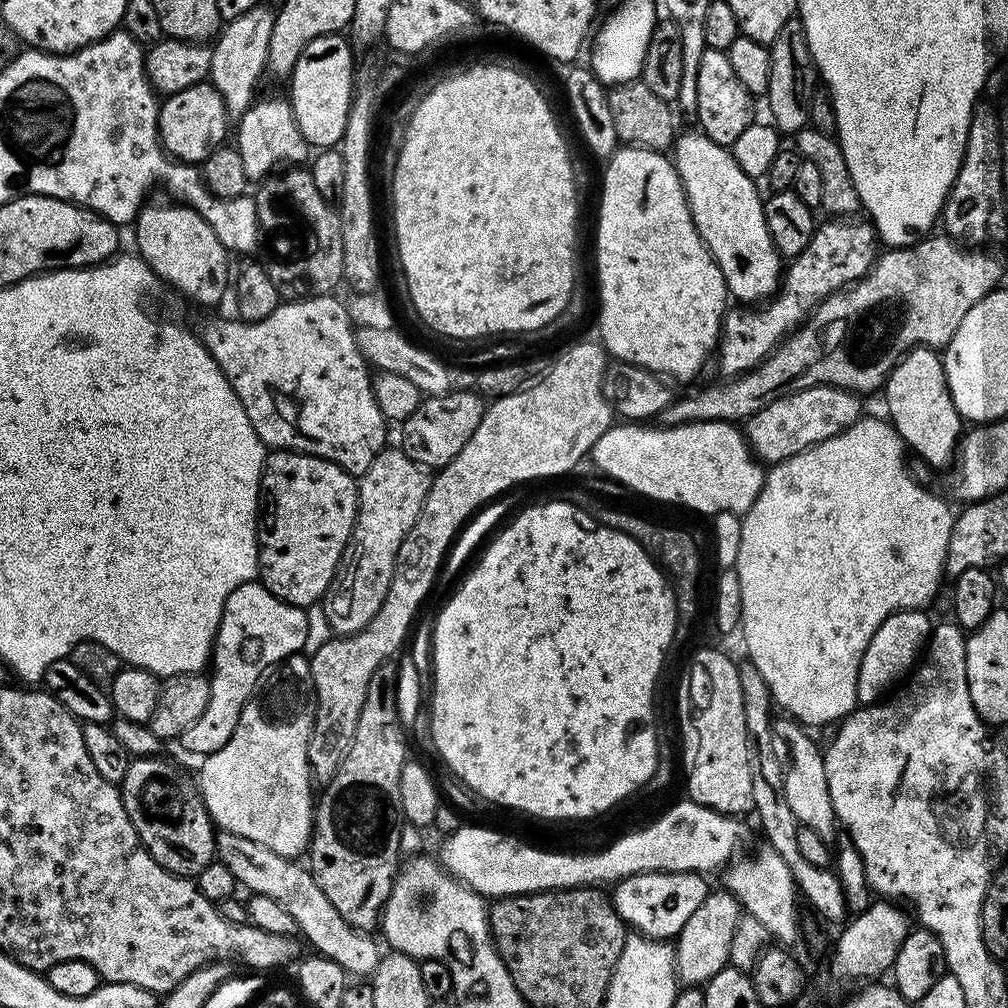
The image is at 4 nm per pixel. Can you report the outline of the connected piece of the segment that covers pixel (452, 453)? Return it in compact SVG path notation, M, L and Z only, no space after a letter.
M449 390L437 396L425 395L420 401L418 410L410 414L410 418L402 421L404 428L400 432L402 447L410 459L428 470L439 470L454 459L470 442L470 434L478 430L478 422L482 422L486 407L485 397L475 390L455 392Z

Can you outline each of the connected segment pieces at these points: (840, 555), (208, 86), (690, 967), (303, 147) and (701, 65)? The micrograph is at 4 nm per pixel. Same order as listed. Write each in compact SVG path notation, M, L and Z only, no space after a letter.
M861 418L853 422L853 424L838 435L826 438L820 444L815 444L811 448L805 449L804 452L794 454L792 457L786 458L780 463L773 463L767 469L764 485L758 494L756 501L748 512L742 516L742 546L738 546L738 558L736 559L735 572L738 574L738 582L742 582L742 618L740 619L739 631L744 632L744 644L748 647L747 659L758 670L758 674L762 674L762 678L766 678L766 682L772 691L772 699L777 705L780 704L785 708L787 715L791 719L799 722L801 725L808 724L828 724L839 722L848 716L851 712L855 712L858 705L856 703L856 691L858 690L858 666L862 666L862 654L866 654L866 646L870 646L870 638L874 638L874 630L878 630L878 626L882 626L882 622L886 622L886 618L895 612L906 612L909 610L927 609L927 604L936 596L936 591L940 588L940 576L945 575L944 563L946 562L946 550L950 546L950 530L954 519L954 508L951 508L946 501L940 496L935 496L928 488L923 488L918 481L912 477L912 472L908 469L908 464L904 461L904 452L906 453L906 445L904 439L896 433L896 429L892 427L887 419L867 420Z
M212 83L195 84L186 90L178 90L173 96L163 97L158 114L158 130L160 143L168 155L186 164L200 166L210 153L225 143L224 134L230 130L228 107Z
M727 890L709 891L707 898L690 914L686 926L682 926L680 935L675 937L676 979L684 986L703 986L714 974L729 967L728 955L730 942L734 938L734 930L738 930L738 922L742 915L740 901Z
M280 96L257 99L245 112L240 113L234 124L234 134L235 130L234 147L242 158L242 170L246 170L246 178L250 182L267 181L273 175L272 168L280 170L285 166L309 163L310 145L302 130L298 130L291 99L284 97L283 100Z
M705 48L698 62L698 106L694 113L694 119L700 123L697 124L699 131L703 132L706 138L710 138L710 142L731 149L732 144L738 142L742 130L746 130L746 126L754 122L752 104L754 97L735 76L727 52Z

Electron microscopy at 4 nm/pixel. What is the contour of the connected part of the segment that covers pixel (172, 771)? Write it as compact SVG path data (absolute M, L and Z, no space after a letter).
M159 755L141 756L133 759L126 770L123 783L119 785L120 797L124 800L126 814L134 826L134 830L140 839L140 845L152 855L154 862L162 866L167 872L173 872L176 876L195 878L197 874L213 863L216 855L217 829L212 823L204 805L204 798L200 795L197 785L180 768L175 768L168 760L160 760Z

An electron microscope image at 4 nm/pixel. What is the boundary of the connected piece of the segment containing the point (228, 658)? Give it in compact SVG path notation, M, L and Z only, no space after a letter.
M253 582L235 588L230 598L226 598L220 629L216 632L216 643L212 645L210 702L202 718L198 718L198 722L194 722L194 726L190 726L190 730L178 738L178 744L186 751L193 752L197 758L222 750L239 724L239 712L253 699L260 675L262 680L271 664L279 666L289 656L302 653L306 628L305 609L282 602L282 598L270 594L263 584Z

